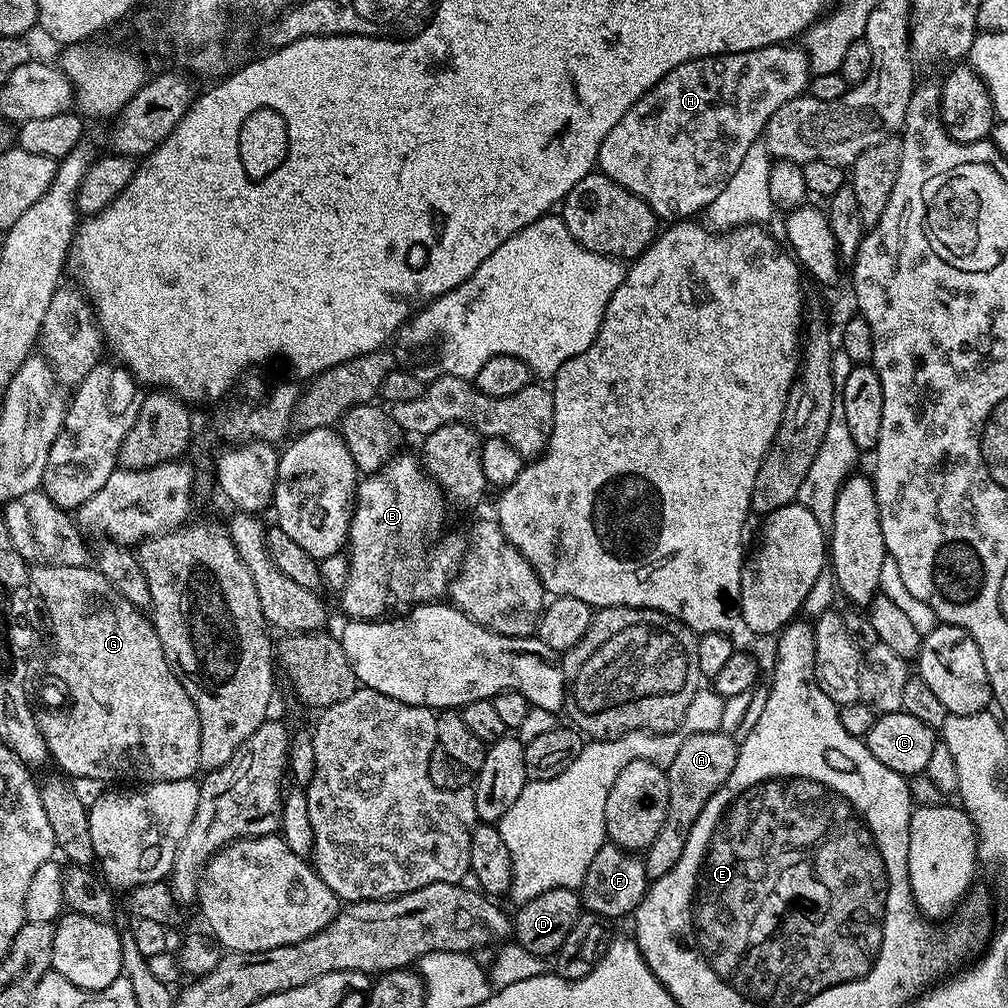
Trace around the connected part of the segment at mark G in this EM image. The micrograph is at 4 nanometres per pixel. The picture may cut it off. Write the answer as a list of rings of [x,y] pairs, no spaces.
[[[38,564],[30,572],[30,588],[33,593],[40,595],[44,608],[48,611],[48,620],[52,623],[50,639],[58,642],[60,652],[64,652],[64,660],[60,660],[60,676],[68,680],[68,688],[72,688],[72,696],[80,700],[72,712],[60,712],[57,716],[48,716],[46,724],[41,726],[40,732],[48,747],[48,754],[53,764],[65,777],[80,780],[132,780],[128,782],[155,782],[157,780],[190,780],[201,771],[200,767],[200,723],[198,710],[186,694],[186,686],[178,682],[174,670],[170,670],[170,662],[166,662],[166,654],[162,650],[162,642],[158,638],[151,619],[141,609],[136,608],[97,571],[95,567],[85,566],[50,566]]]

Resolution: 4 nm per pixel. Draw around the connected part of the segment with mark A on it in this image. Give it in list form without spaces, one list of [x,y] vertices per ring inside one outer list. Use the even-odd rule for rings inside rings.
[[[707,732],[694,734],[682,742],[674,762],[666,766],[668,778],[668,809],[666,822],[662,822],[662,830],[658,830],[658,838],[643,853],[642,859],[649,877],[655,878],[666,874],[682,858],[682,850],[686,850],[686,838],[698,822],[698,814],[714,798],[714,794],[730,778],[730,770],[734,770],[734,762],[740,753],[735,735],[727,732]]]

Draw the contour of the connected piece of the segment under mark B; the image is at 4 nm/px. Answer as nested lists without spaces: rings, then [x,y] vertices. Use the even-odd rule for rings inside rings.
[[[397,454],[382,465],[376,472],[369,472],[357,483],[354,493],[354,503],[352,505],[352,521],[350,522],[350,530],[348,531],[348,543],[346,545],[346,555],[348,558],[348,577],[346,578],[346,586],[339,589],[340,608],[345,612],[345,617],[353,620],[375,620],[383,617],[384,612],[391,604],[404,604],[403,606],[415,606],[417,604],[426,604],[436,602],[441,599],[440,596],[449,591],[452,586],[452,579],[456,576],[456,571],[460,568],[460,561],[464,558],[464,550],[466,547],[465,537],[448,536],[441,542],[437,548],[428,548],[432,544],[432,540],[436,540],[440,536],[440,531],[444,528],[444,504],[446,505],[446,497],[439,484],[424,471],[424,465],[419,459],[416,460],[412,456],[404,456],[405,454]]]

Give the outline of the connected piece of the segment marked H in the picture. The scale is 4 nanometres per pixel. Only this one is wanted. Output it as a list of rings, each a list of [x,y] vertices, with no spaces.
[[[771,44],[749,52],[727,52],[725,56],[703,56],[697,60],[686,62],[682,66],[670,70],[670,74],[663,76],[644,97],[638,102],[634,102],[634,106],[630,106],[630,110],[626,110],[626,114],[622,114],[618,126],[614,126],[614,130],[610,130],[610,134],[606,134],[606,138],[600,143],[599,171],[614,182],[618,182],[618,186],[630,190],[630,194],[642,198],[652,207],[652,213],[661,221],[680,222],[685,218],[695,217],[692,216],[695,212],[703,213],[708,205],[714,202],[714,198],[718,198],[718,194],[722,194],[722,186],[726,186],[726,182],[730,182],[734,170],[738,170],[742,158],[746,158],[750,146],[763,137],[764,128],[772,115],[782,106],[786,106],[786,102],[805,95],[809,79],[808,56],[804,53],[803,47],[788,44]]]

